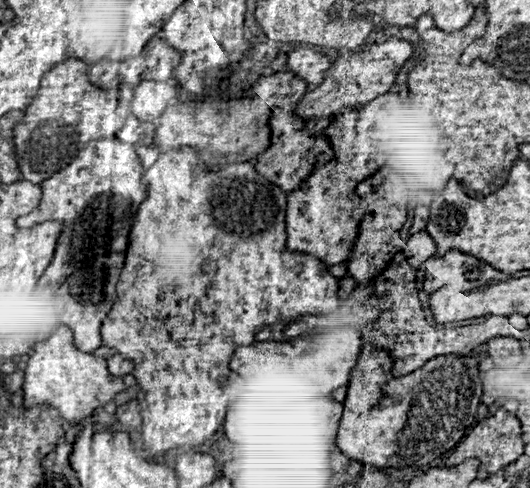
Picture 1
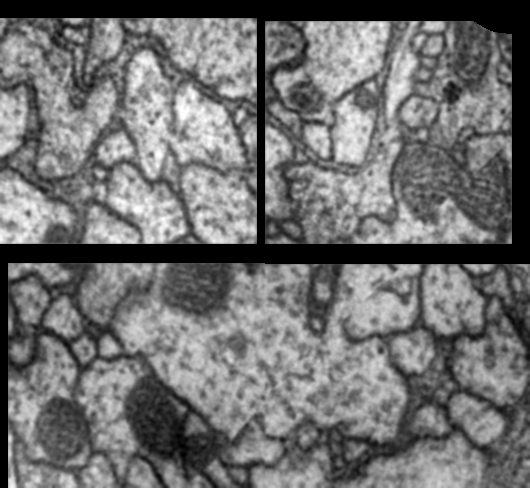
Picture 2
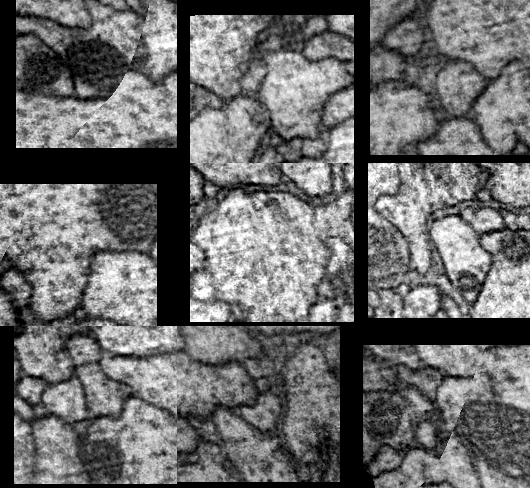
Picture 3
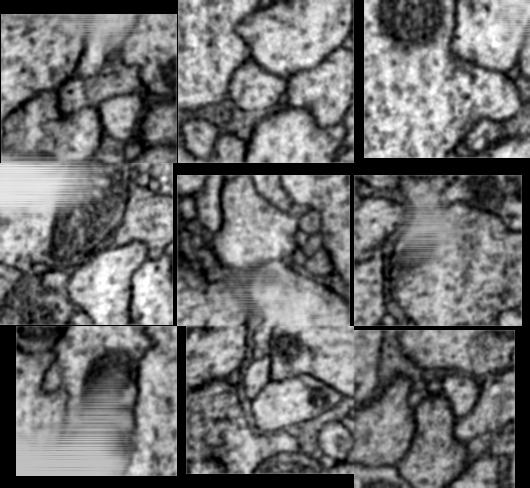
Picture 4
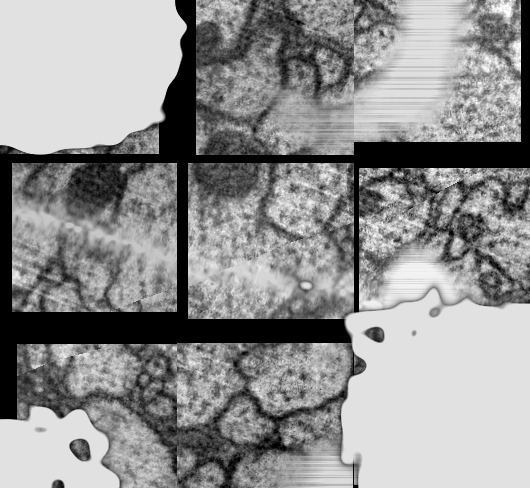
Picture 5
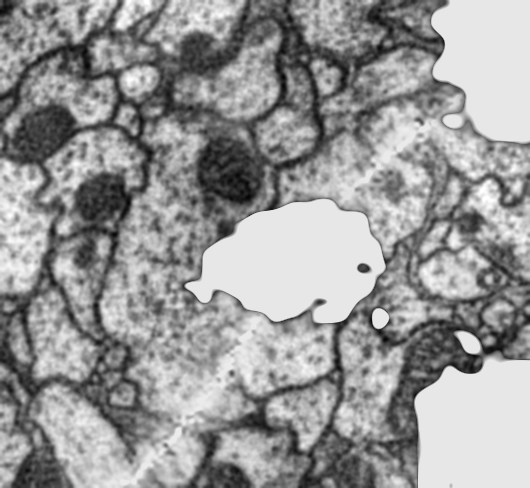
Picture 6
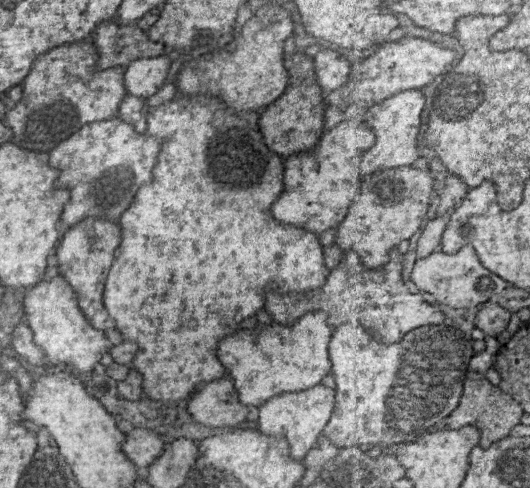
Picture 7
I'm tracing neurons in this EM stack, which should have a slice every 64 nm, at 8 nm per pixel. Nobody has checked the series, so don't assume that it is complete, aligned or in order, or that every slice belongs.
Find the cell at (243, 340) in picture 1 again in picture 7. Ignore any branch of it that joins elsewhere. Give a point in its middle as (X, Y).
(199, 252)

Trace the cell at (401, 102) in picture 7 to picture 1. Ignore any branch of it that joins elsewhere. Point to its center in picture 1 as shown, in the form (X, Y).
(363, 140)

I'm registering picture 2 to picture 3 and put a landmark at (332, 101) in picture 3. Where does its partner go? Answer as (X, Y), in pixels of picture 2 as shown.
(265, 456)

